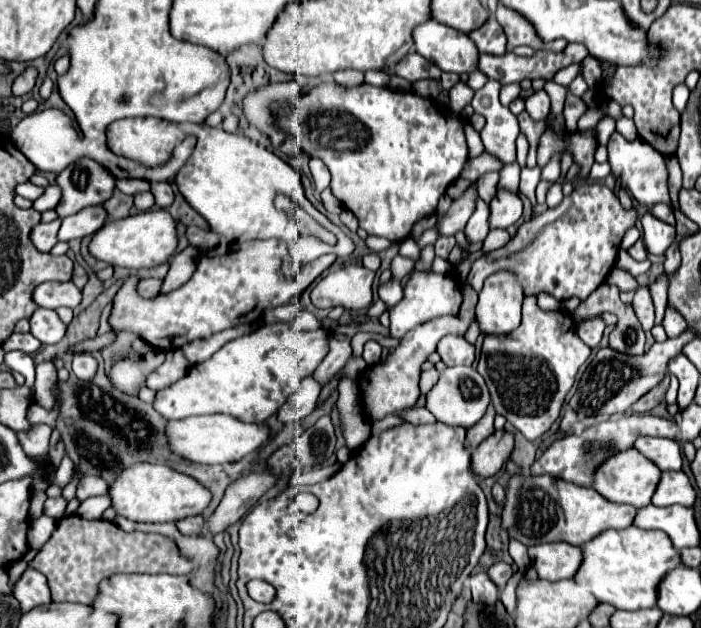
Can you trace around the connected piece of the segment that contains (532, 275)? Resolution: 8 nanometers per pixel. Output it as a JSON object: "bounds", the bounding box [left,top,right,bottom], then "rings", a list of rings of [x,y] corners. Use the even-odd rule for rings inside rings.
{"bounds":[467,183,637,301],"rings":[[[585,183],[565,197],[559,207],[523,223],[505,247],[481,255],[473,263],[467,283],[479,291],[489,275],[509,271],[519,279],[525,295],[549,293],[557,301],[571,297],[585,301],[615,267],[621,239],[637,219],[637,209],[623,209],[615,191],[599,183]]]}

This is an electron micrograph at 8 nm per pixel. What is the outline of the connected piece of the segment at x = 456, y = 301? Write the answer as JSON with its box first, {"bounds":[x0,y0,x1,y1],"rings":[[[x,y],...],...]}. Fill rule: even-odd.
{"bounds":[389,271,461,339],"rings":[[[411,271],[405,287],[403,299],[389,309],[391,313],[391,337],[401,339],[409,329],[441,317],[441,315],[457,315],[461,307],[461,285],[453,275],[439,275],[431,271]]]}

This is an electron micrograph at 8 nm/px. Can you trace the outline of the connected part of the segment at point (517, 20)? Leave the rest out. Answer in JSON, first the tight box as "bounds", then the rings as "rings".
{"bounds":[499,5,568,51],"rings":[[[499,5],[499,25],[505,29],[505,35],[507,35],[507,51],[513,51],[513,47],[517,45],[529,45],[531,49],[561,51],[568,43],[563,39],[543,41],[541,37],[537,37],[535,27],[529,25],[519,11],[513,11],[505,5]]]}

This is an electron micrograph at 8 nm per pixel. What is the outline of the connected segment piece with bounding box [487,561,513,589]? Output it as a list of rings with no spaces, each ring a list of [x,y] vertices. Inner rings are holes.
[[[499,561],[499,563],[495,563],[495,565],[491,565],[489,567],[489,571],[487,571],[487,575],[503,589],[505,587],[505,583],[509,581],[509,577],[513,575],[513,569],[511,569],[511,565],[507,565],[507,563],[503,563],[503,561]]]

